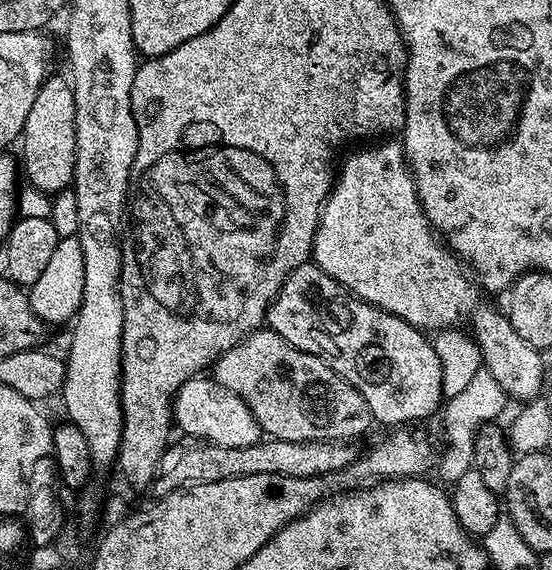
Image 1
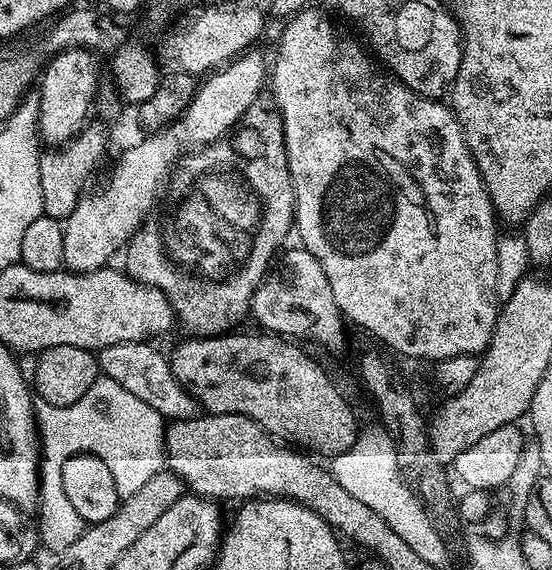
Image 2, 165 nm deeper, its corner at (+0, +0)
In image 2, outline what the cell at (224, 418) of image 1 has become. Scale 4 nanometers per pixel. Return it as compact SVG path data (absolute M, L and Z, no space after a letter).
M118 342L114 346L101 348L98 352L100 371L114 382L126 386L130 394L142 398L146 406L154 406L154 410L158 410L158 414L169 421L189 420L191 416L197 415L198 405L174 378L169 357L165 353L163 356L152 346L148 342Z

